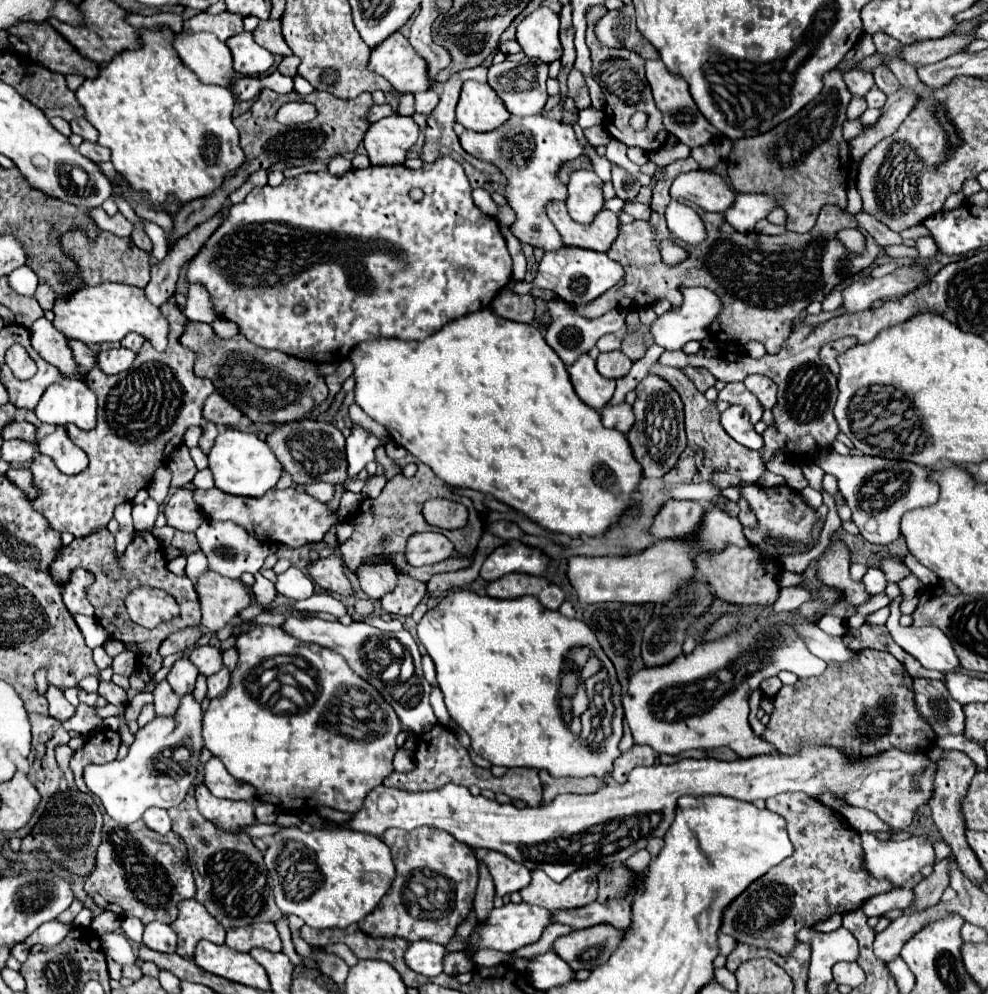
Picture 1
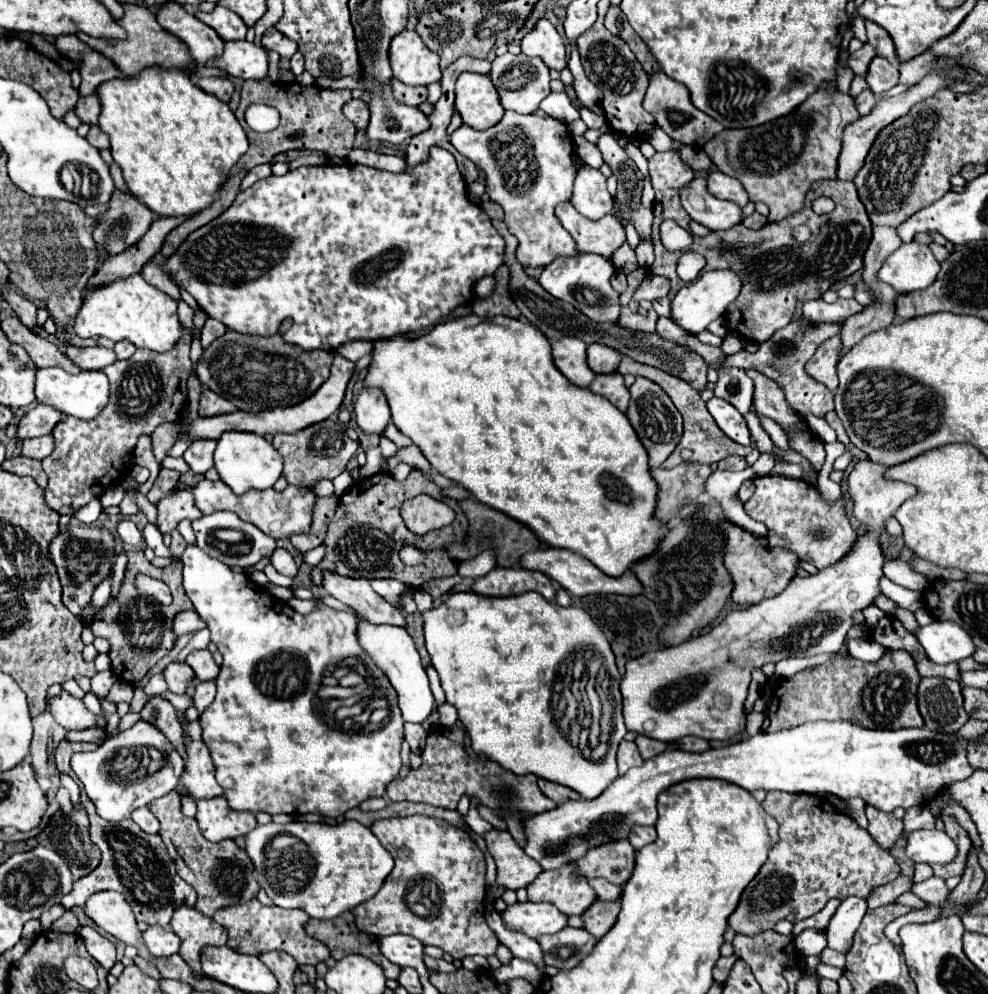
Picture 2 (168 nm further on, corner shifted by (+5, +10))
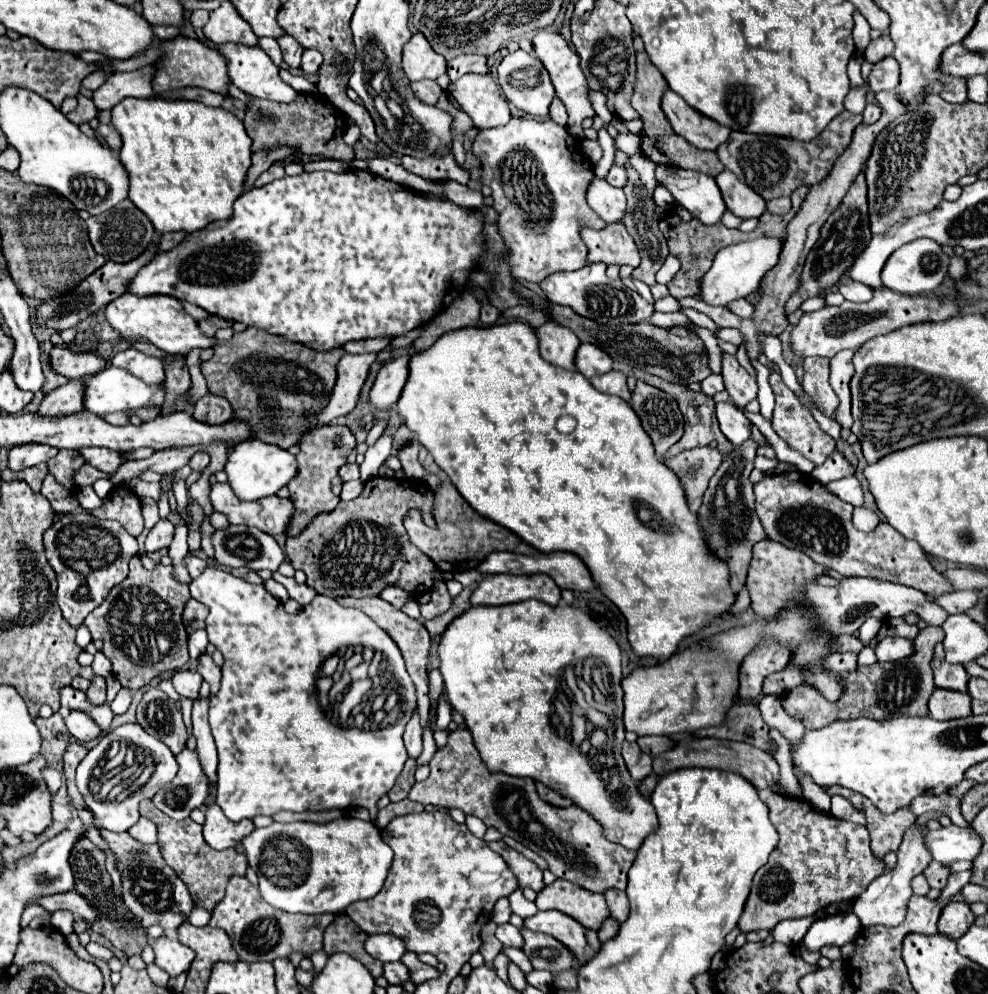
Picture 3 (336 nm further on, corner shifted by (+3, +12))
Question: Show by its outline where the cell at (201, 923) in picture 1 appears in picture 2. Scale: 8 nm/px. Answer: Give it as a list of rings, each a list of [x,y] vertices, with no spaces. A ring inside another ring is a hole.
[[[178,906],[174,910],[170,926],[182,940],[180,956],[188,962],[188,966],[194,970],[196,976],[202,974],[200,950],[208,944],[224,946],[228,940],[222,926],[216,926],[212,918],[208,918],[206,914],[200,914],[196,908],[190,908],[190,906]]]

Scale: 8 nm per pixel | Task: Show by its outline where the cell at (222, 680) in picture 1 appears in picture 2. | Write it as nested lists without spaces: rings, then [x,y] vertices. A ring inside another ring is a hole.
[[[200,682],[196,686],[196,696],[194,696],[194,706],[198,708],[198,712],[208,708],[214,696],[216,696],[216,682]]]

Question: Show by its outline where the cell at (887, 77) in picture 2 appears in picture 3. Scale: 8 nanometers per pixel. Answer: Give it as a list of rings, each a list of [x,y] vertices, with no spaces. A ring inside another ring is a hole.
[[[890,56],[880,60],[878,64],[874,64],[870,76],[868,76],[868,86],[874,92],[880,90],[894,90],[900,82],[900,74],[898,74],[898,62]]]

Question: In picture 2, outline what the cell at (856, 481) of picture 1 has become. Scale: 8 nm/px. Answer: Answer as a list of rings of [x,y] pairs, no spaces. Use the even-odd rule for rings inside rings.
[[[866,458],[858,460],[848,474],[852,514],[866,526],[866,534],[858,536],[852,550],[840,558],[836,566],[818,570],[814,576],[796,576],[778,596],[744,610],[732,610],[718,626],[708,630],[708,634],[630,660],[620,684],[626,728],[662,742],[674,742],[684,736],[732,740],[746,730],[744,700],[752,670],[792,656],[792,652],[780,650],[786,636],[794,634],[800,626],[814,624],[818,616],[826,614],[830,624],[822,634],[822,654],[838,652],[852,626],[850,614],[870,606],[874,596],[880,594],[878,580],[886,562],[882,554],[886,520],[896,514],[904,500],[916,494],[916,486],[884,478],[886,470],[888,466]]]

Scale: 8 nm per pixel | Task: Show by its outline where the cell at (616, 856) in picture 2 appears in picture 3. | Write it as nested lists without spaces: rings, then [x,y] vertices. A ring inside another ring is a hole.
[[[458,728],[448,734],[448,744],[438,750],[430,762],[428,780],[416,782],[408,798],[424,806],[460,808],[464,814],[480,818],[486,826],[500,830],[500,834],[510,836],[540,854],[556,878],[568,880],[590,892],[604,894],[608,888],[624,890],[626,874],[636,860],[634,850],[608,842],[602,836],[602,826],[584,810],[576,806],[556,808],[540,800],[532,778],[488,772],[468,730]]]

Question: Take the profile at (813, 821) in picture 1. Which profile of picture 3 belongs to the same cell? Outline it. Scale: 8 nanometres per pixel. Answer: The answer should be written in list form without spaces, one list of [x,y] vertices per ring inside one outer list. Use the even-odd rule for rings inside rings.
[[[762,790],[760,800],[768,806],[770,822],[774,824],[780,840],[774,852],[770,854],[768,862],[762,870],[756,872],[752,892],[748,896],[748,902],[744,906],[744,912],[740,916],[738,928],[748,934],[752,930],[772,930],[778,922],[788,918],[804,918],[810,914],[816,914],[818,910],[838,902],[838,900],[854,900],[858,898],[868,884],[878,878],[884,870],[884,862],[876,860],[870,850],[870,836],[868,830],[860,824],[838,820],[830,814],[816,812],[806,800],[802,798],[788,798],[780,796],[772,790]]]

